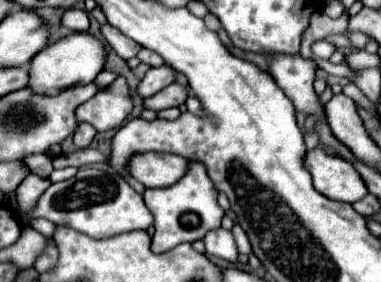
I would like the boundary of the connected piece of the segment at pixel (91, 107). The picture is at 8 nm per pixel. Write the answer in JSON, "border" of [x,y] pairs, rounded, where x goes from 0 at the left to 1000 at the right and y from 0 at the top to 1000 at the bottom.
{"border":[[[307,273],[276,323],[213,365],[197,408],[207,436],[228,429],[255,465],[270,472],[318,450],[344,394],[349,394],[349,337],[339,323],[339,301],[328,273]]]}

